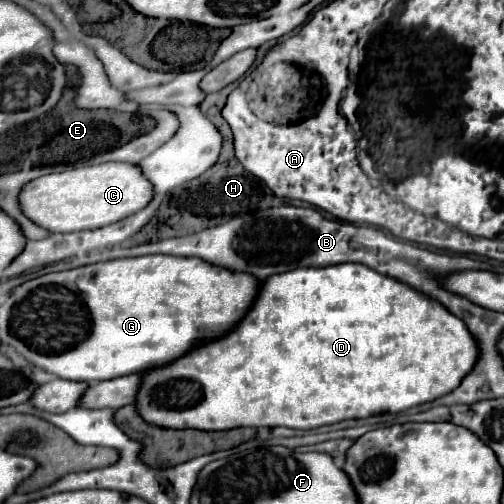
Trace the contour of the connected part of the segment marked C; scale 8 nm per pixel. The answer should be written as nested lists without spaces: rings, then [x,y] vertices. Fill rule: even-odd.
[[[100,163],[44,175],[42,179],[30,181],[20,193],[24,215],[52,233],[106,227],[142,211],[152,199],[154,185],[146,179],[142,169],[132,163]]]

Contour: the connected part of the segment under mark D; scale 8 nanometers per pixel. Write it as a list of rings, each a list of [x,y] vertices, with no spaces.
[[[360,263],[306,267],[306,269],[272,275],[272,279],[264,281],[258,293],[258,299],[252,305],[252,311],[248,311],[248,315],[238,323],[238,327],[232,333],[224,335],[224,339],[200,345],[166,367],[142,373],[144,383],[140,387],[136,407],[144,417],[144,421],[158,427],[172,427],[172,429],[190,427],[190,429],[202,429],[202,431],[224,431],[234,427],[278,427],[278,425],[294,427],[294,429],[314,429],[314,427],[338,423],[344,419],[366,419],[370,415],[380,415],[380,413],[400,413],[410,407],[430,403],[440,395],[448,395],[450,391],[454,391],[462,383],[464,375],[468,375],[468,371],[476,367],[478,359],[480,359],[480,347],[474,335],[468,331],[466,323],[456,315],[452,315],[448,309],[444,309],[444,305],[440,305],[436,299],[420,291],[414,291],[414,287],[408,287],[398,279],[384,277],[378,271],[372,271],[370,267],[364,267]]]

